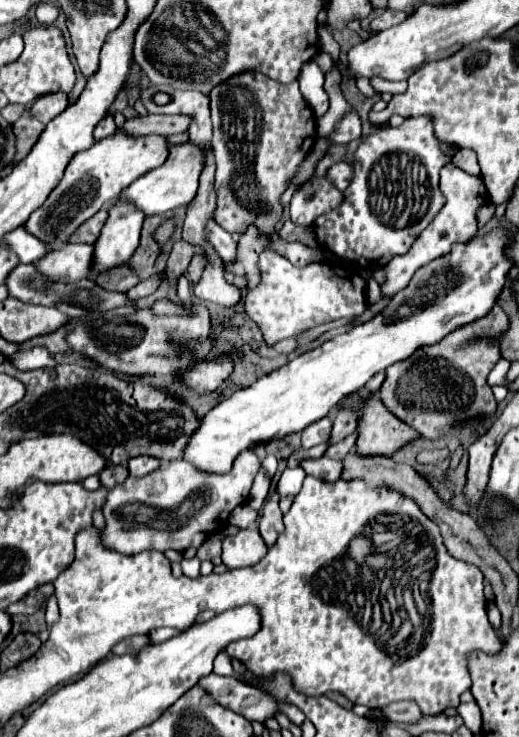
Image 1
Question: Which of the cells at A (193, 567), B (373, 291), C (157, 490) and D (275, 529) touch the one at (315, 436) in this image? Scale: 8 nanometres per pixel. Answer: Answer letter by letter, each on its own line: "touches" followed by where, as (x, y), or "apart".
A: apart
B: apart
C: apart
D: apart

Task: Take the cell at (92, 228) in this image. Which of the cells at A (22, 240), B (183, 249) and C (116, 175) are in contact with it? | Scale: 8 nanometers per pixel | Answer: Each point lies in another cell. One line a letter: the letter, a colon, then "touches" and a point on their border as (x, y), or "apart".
A: apart
B: apart
C: touches (84, 221)

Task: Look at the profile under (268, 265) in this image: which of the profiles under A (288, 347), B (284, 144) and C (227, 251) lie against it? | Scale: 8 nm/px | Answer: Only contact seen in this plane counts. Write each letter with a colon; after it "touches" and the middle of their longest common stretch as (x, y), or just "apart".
A: touches (285, 338)
B: touches (290, 260)
C: apart

